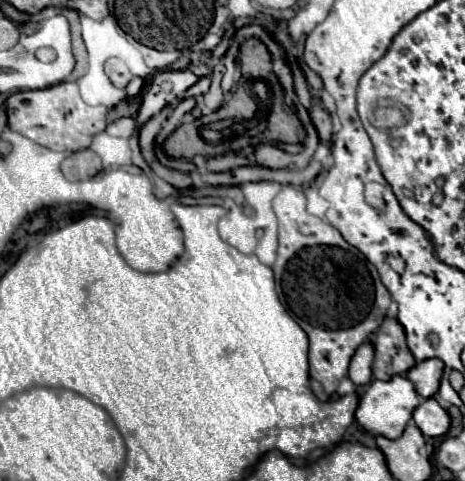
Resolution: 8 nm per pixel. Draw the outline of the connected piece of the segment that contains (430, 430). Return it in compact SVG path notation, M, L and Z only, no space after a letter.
M427 398L423 404L415 408L413 422L423 432L423 436L429 438L441 438L449 430L449 414L439 406L435 398Z

